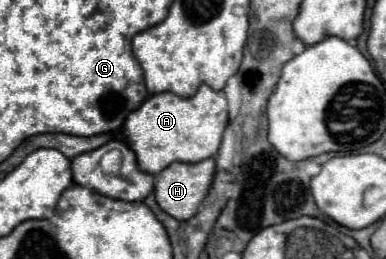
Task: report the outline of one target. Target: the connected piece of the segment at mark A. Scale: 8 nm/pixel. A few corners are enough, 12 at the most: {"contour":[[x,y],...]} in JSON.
{"contour":[[225,93],[147,97],[123,135],[139,169],[199,163],[221,145]]}

